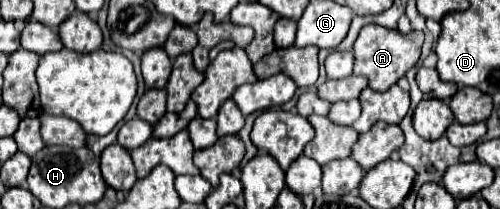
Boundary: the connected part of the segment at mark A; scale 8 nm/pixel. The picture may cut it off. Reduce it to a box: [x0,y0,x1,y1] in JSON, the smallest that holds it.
[353,25,423,91]

